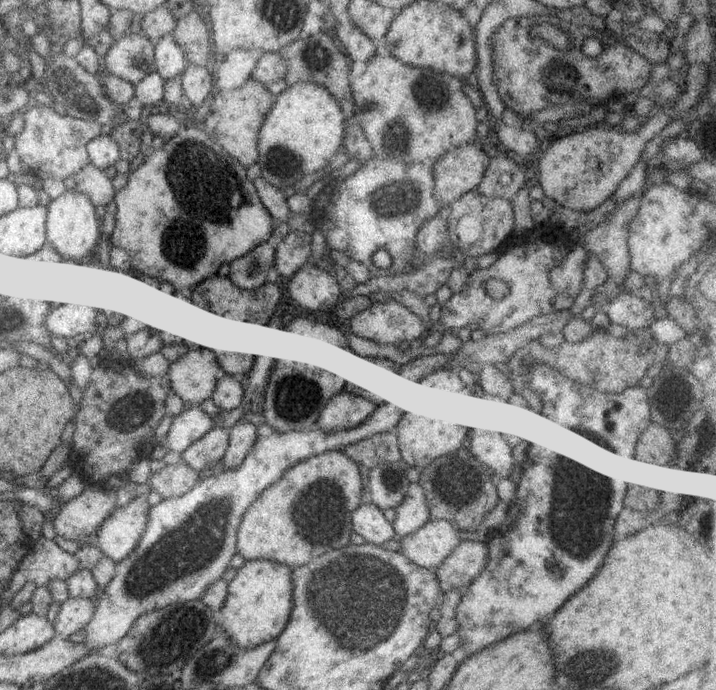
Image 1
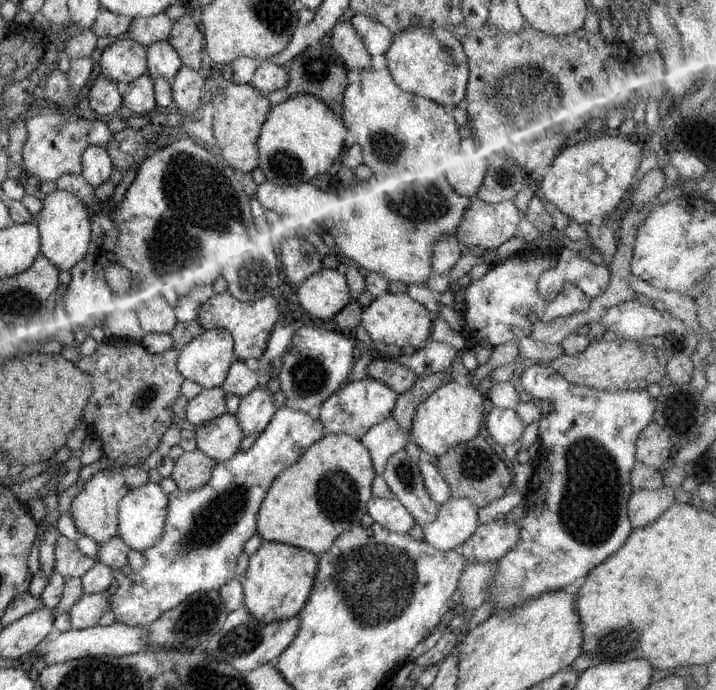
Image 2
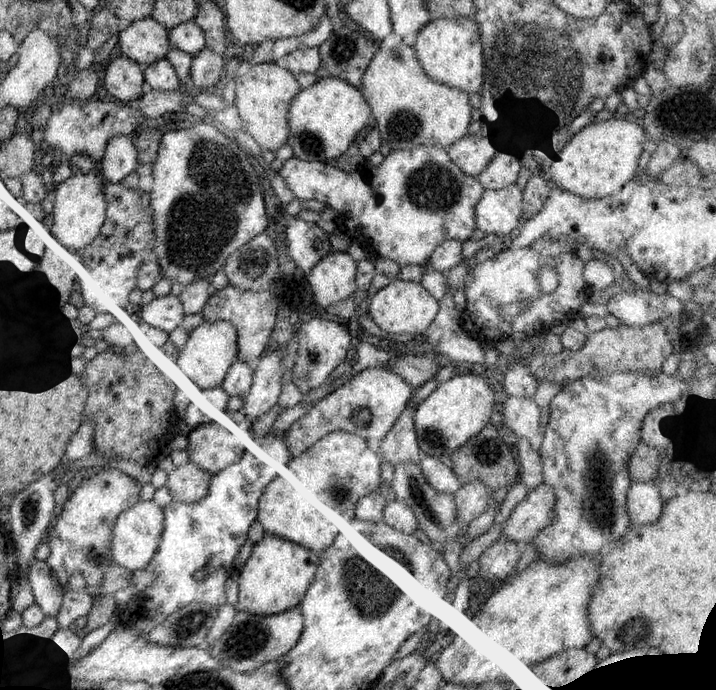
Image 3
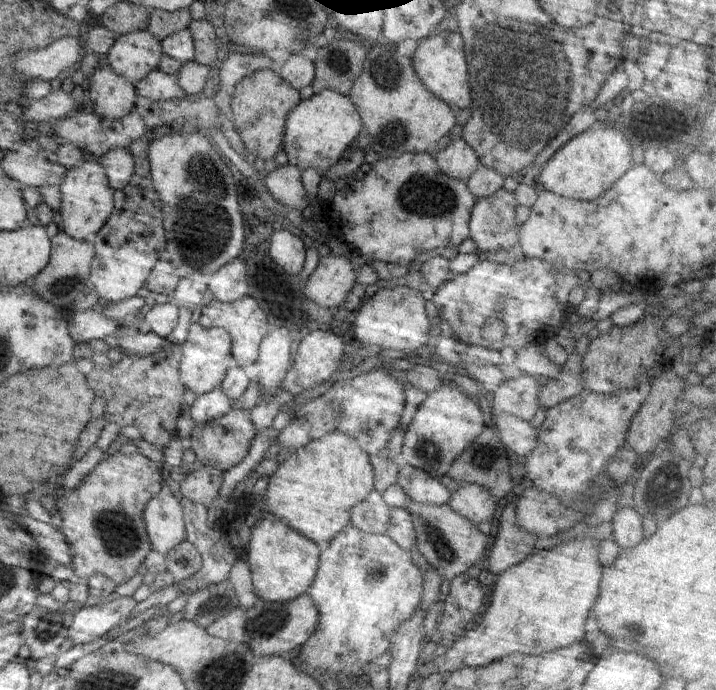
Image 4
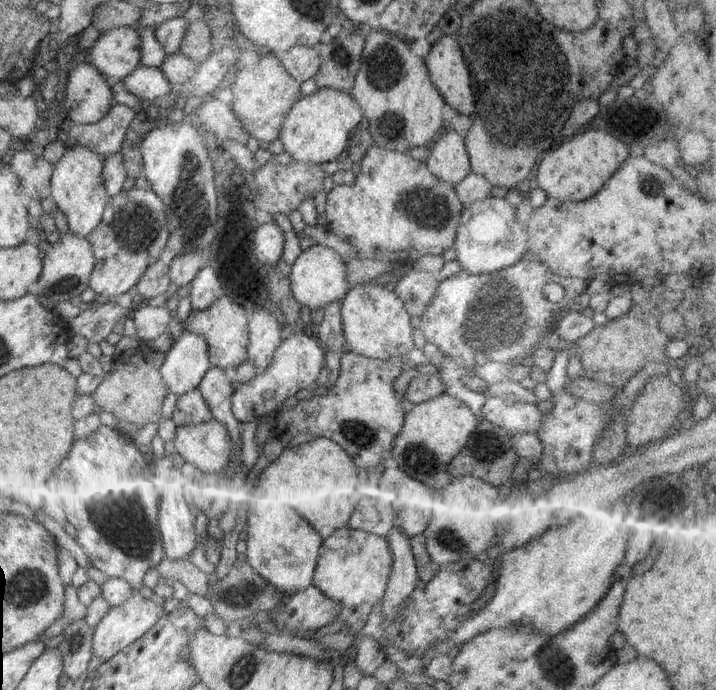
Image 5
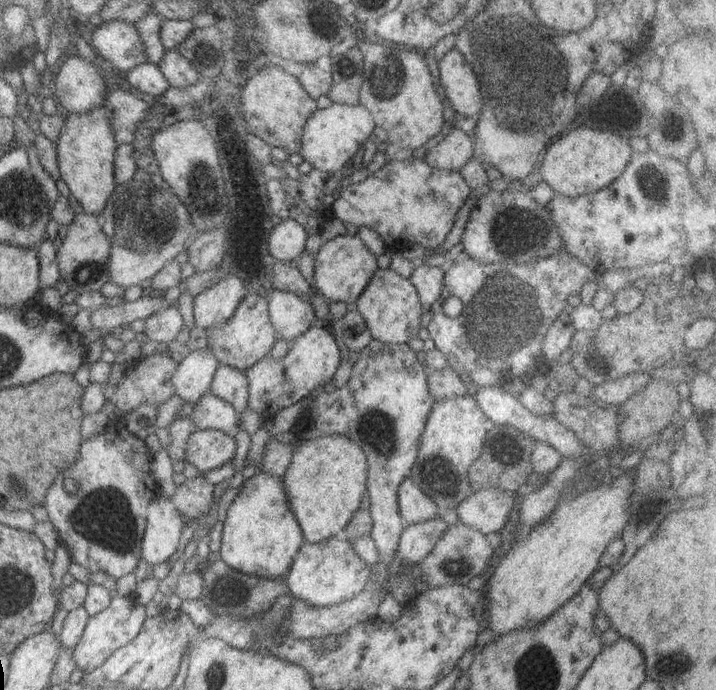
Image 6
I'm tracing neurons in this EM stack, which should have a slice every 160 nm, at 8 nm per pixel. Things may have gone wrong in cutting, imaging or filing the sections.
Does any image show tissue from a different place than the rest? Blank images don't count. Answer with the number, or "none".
none

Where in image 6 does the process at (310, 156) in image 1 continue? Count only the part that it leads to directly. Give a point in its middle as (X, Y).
(333, 136)

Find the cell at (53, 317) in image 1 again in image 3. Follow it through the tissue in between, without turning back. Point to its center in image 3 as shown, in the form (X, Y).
(110, 265)

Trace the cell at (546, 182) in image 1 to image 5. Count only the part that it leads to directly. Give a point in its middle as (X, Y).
(579, 169)

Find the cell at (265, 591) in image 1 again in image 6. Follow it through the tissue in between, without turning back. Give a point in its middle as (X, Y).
(259, 537)

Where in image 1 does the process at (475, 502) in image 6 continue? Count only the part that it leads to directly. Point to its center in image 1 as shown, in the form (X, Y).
(427, 548)

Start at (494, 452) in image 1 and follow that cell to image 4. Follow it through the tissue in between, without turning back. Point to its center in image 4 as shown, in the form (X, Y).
(519, 438)

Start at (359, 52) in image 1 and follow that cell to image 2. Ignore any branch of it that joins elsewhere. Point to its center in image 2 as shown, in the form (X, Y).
(348, 45)

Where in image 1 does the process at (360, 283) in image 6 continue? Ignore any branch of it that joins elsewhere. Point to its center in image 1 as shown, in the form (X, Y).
(315, 289)

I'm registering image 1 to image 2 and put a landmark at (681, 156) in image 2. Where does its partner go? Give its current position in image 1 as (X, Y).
(680, 141)

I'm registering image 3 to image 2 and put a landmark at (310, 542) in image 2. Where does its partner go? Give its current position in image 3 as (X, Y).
(301, 547)

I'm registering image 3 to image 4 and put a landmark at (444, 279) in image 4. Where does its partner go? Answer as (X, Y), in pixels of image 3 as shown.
(454, 269)

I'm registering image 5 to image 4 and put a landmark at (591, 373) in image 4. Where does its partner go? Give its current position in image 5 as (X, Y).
(590, 375)

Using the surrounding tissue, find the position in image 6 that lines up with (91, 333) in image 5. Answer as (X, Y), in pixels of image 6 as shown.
(99, 335)

